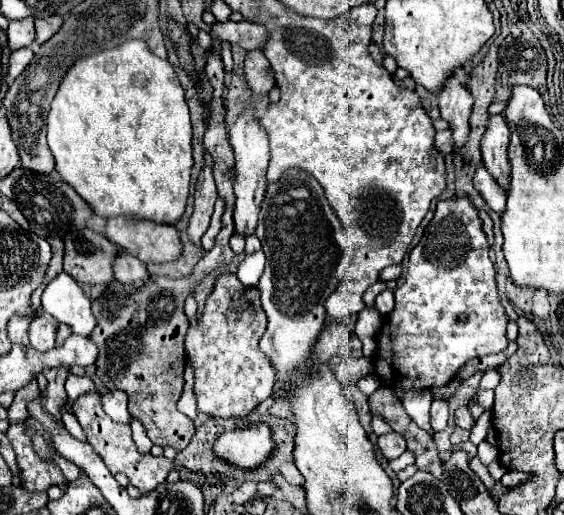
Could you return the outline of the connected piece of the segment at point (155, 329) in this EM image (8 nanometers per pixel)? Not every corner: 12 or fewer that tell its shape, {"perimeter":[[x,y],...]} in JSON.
{"perimeter":[[223,230],[193,278],[113,280],[93,300],[97,376],[129,396],[151,442],[195,434],[185,386],[183,304],[231,262]]}

